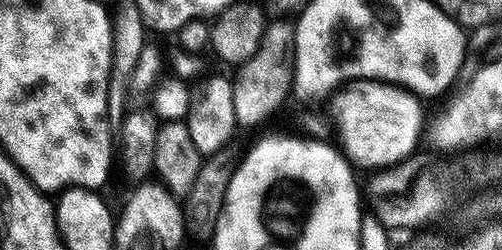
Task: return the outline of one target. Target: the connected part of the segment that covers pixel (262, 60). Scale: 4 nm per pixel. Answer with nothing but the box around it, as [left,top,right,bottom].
[232,19,296,126]

